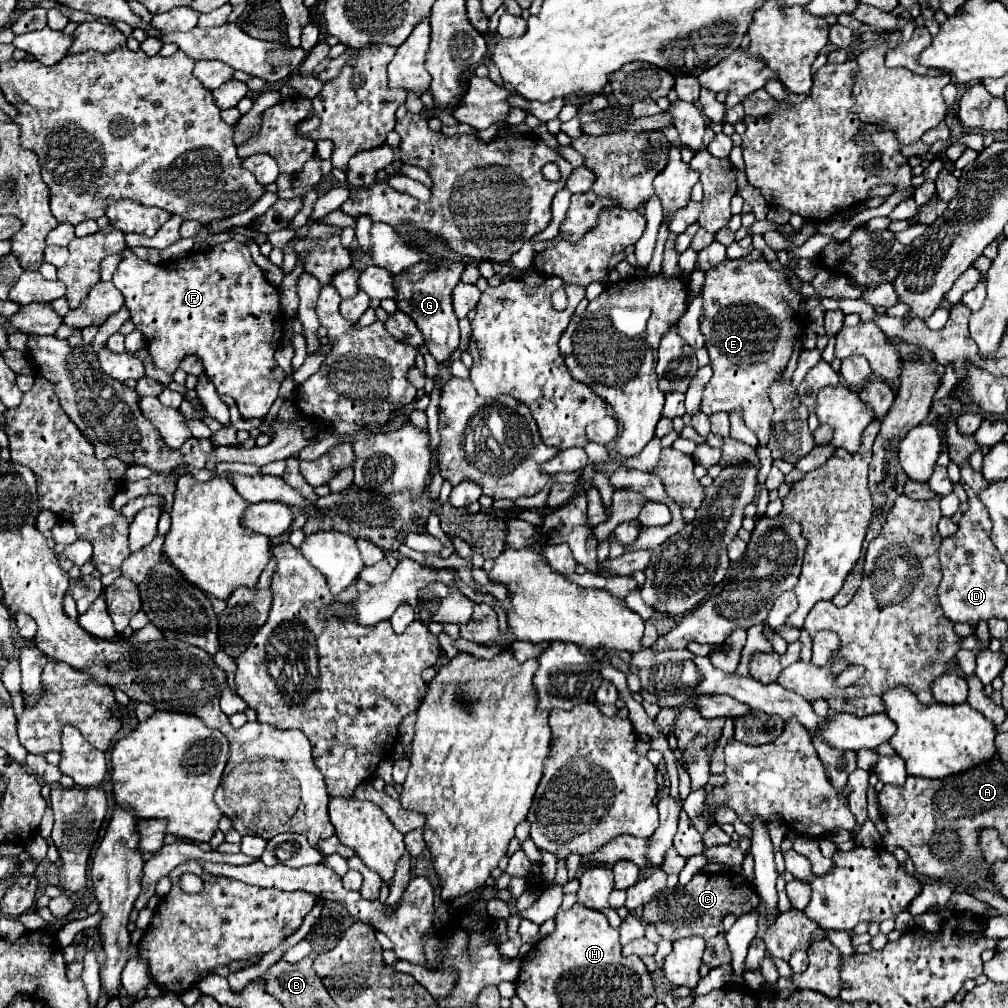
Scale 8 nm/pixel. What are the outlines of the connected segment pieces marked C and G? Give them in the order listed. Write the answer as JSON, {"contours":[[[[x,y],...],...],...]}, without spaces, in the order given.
{"contours":[[[[721,871],[721,873],[699,873],[687,885],[677,885],[673,891],[665,889],[643,907],[641,923],[653,923],[661,937],[669,941],[681,939],[681,935],[701,935],[707,941],[705,949],[705,965],[719,967],[731,963],[731,951],[725,941],[723,933],[723,915],[743,915],[749,913],[753,907],[759,905],[759,895],[753,891],[749,881],[745,881],[735,871]]],[[[441,259],[437,263],[439,269],[435,271],[427,271],[425,265],[427,263],[419,263],[395,277],[397,307],[399,311],[407,313],[415,321],[435,361],[441,365],[447,365],[451,359],[451,353],[459,347],[459,327],[451,305],[451,291],[461,281],[461,273],[465,267],[463,267],[463,261],[441,261]]]]}

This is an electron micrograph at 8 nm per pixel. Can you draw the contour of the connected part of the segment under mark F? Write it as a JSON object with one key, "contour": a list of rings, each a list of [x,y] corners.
{"contour":[[[231,239],[227,243],[221,243],[217,247],[213,247],[211,251],[205,251],[205,253],[191,253],[189,257],[183,257],[183,259],[177,259],[177,261],[167,261],[167,263],[159,263],[159,265],[153,265],[153,263],[147,263],[143,259],[139,259],[131,249],[125,249],[121,253],[121,263],[113,275],[113,285],[123,293],[125,297],[125,307],[131,311],[131,321],[135,323],[135,327],[145,335],[147,339],[147,351],[151,353],[153,357],[153,363],[157,367],[161,367],[163,371],[167,373],[175,373],[175,369],[179,367],[179,363],[183,361],[183,357],[187,355],[195,355],[201,359],[203,367],[205,367],[205,373],[207,377],[213,381],[215,389],[219,395],[231,395],[241,411],[241,415],[245,419],[263,419],[267,415],[267,411],[271,409],[271,405],[275,403],[277,399],[277,391],[279,391],[279,385],[281,381],[285,379],[285,373],[281,367],[277,367],[275,359],[273,359],[273,353],[277,349],[277,343],[283,339],[283,315],[281,315],[281,309],[279,309],[279,291],[265,279],[265,273],[255,265],[255,261],[251,259],[251,253],[247,249],[247,245]]]}

